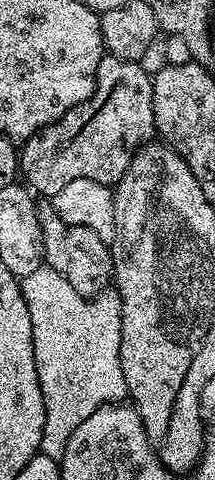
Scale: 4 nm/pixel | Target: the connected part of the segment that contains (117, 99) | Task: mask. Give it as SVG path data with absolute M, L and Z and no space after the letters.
M104 55L103 61L97 66L95 89L90 98L69 110L57 122L45 126L37 134L22 141L18 149L19 171L28 189L36 193L39 191L43 198L50 198L57 194L57 190L69 186L69 182L77 182L77 178L89 178L93 182L108 186L118 184L127 167L131 165L136 148L156 135L151 85L153 76L150 71L147 73L143 66L133 60Z

